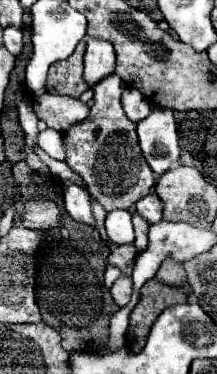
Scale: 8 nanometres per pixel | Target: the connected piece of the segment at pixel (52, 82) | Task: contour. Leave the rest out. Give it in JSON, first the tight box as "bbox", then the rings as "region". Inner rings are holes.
{"bbox":[46,42,88,98],"region":[[[86,42],[78,44],[74,54],[64,62],[54,62],[48,72],[46,90],[50,94],[64,94],[70,98],[80,98],[82,92],[88,90],[88,84],[82,78],[82,62],[84,62]]]}

